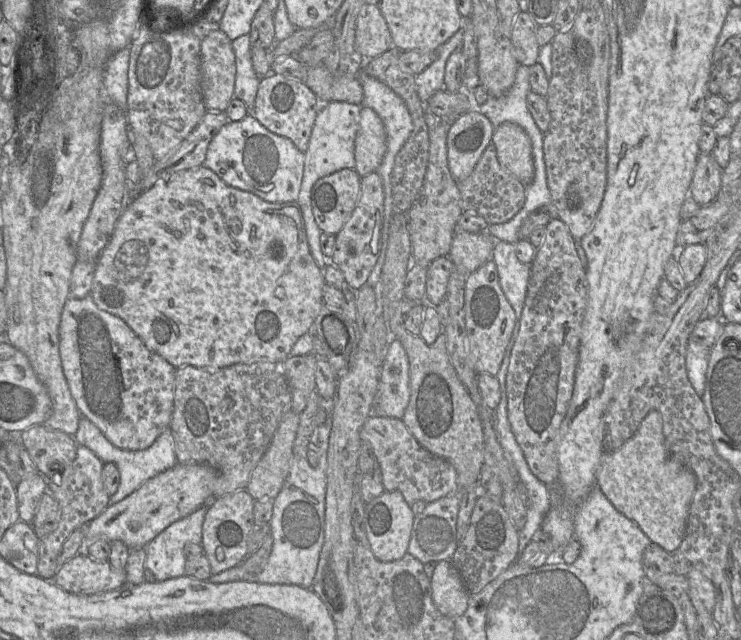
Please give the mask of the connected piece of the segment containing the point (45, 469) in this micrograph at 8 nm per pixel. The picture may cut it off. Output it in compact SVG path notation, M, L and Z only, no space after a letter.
M38 424L23 430L17 436L45 479L52 474L61 473L76 458L78 444L73 436L63 431Z

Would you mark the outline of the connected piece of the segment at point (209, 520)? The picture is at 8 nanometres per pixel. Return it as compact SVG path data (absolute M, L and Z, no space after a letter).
M246 489L217 497L207 509L202 526L203 553L209 560L212 575L239 565L248 556L247 540L254 525L255 500Z

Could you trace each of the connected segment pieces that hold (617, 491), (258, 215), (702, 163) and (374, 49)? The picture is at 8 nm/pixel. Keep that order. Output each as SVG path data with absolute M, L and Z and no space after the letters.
M658 411L649 412L634 436L620 449L613 453L603 452L596 485L621 514L638 525L652 543L669 553L679 550L696 489L696 478L668 452L663 420Z
M202 165L173 173L129 202L97 260L90 295L99 309L125 321L147 349L163 357L175 368L191 365L203 370L219 370L234 364L283 362L290 356L295 342L309 332L324 305L324 285L323 269L317 265L310 252L297 202L267 202L251 192L227 185L215 172Z
M700 153L690 185L690 194L700 204L708 205L716 200L722 189L723 169L711 153Z
M368 1L356 21L356 50L365 60L372 60L392 47L392 37L379 7Z

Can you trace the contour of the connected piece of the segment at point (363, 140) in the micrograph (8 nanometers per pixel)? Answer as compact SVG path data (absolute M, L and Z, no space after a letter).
M362 107L354 145L355 170L360 177L377 171L386 151L387 135L381 118L373 109Z

